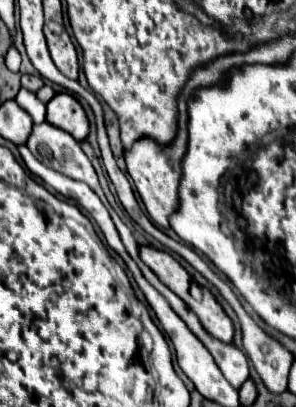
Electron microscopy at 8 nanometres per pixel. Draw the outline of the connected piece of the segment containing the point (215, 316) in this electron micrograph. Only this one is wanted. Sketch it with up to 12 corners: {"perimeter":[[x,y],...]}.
{"perimeter":[[140,246],[140,258],[198,314],[214,338],[234,324],[208,288],[168,252]]}

